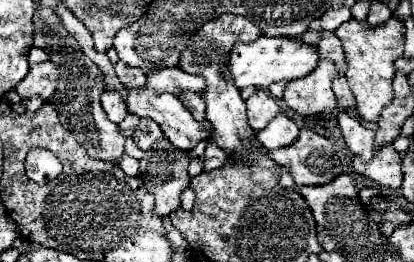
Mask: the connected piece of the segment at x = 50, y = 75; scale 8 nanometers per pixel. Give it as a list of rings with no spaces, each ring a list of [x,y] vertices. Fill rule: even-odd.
[[[52,61],[32,65],[28,75],[16,85],[16,91],[22,99],[30,99],[36,95],[42,99],[50,99],[58,87],[58,79],[58,65],[54,65]]]

